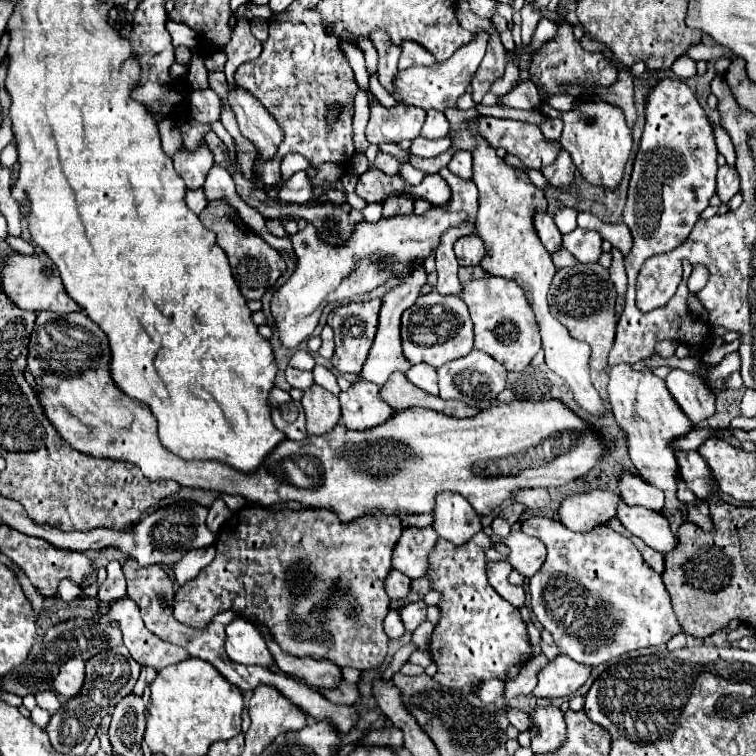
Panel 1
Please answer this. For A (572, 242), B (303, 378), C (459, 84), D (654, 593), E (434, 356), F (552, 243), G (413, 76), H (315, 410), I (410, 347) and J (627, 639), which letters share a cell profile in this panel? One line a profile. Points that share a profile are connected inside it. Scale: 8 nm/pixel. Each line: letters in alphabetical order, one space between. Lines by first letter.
A
B
C G
D J
E I
F
H

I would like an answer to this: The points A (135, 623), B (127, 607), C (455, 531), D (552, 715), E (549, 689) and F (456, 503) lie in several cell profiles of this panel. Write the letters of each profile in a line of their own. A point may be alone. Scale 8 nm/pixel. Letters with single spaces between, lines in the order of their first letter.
A B
C F
D
E

